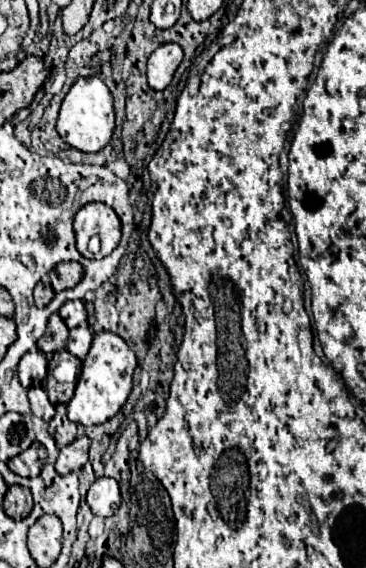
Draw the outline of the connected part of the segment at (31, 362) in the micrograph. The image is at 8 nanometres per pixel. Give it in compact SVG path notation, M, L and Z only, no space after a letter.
M38 349L26 353L18 363L18 375L20 375L20 383L26 389L34 387L34 385L42 385L42 381L48 375L48 361L46 361L44 353Z

